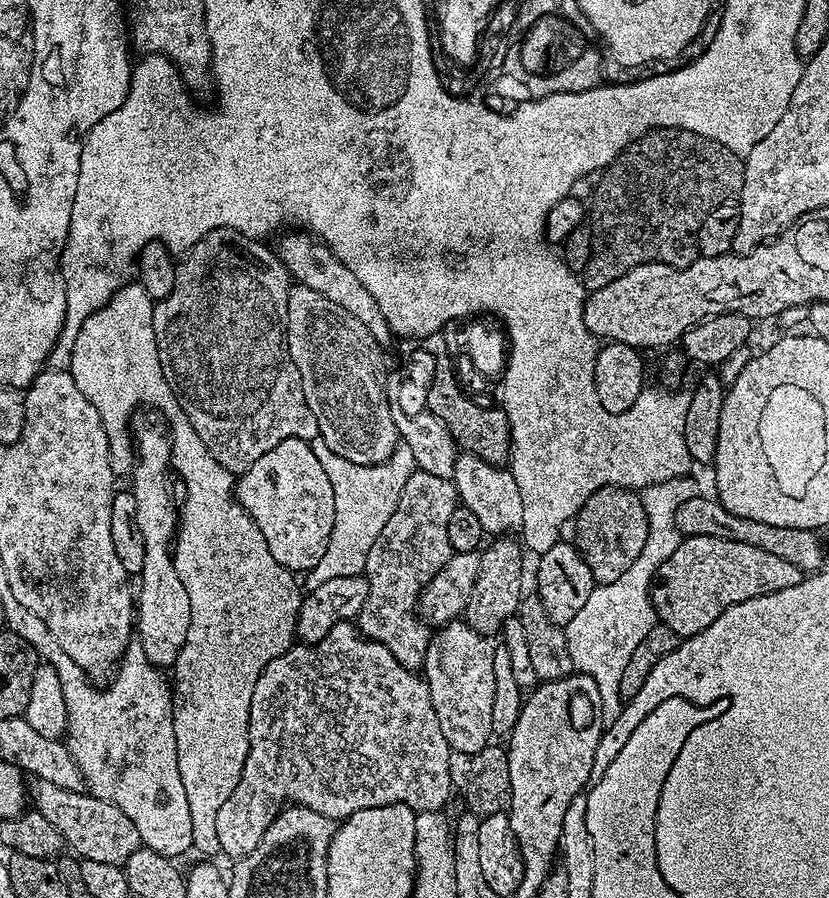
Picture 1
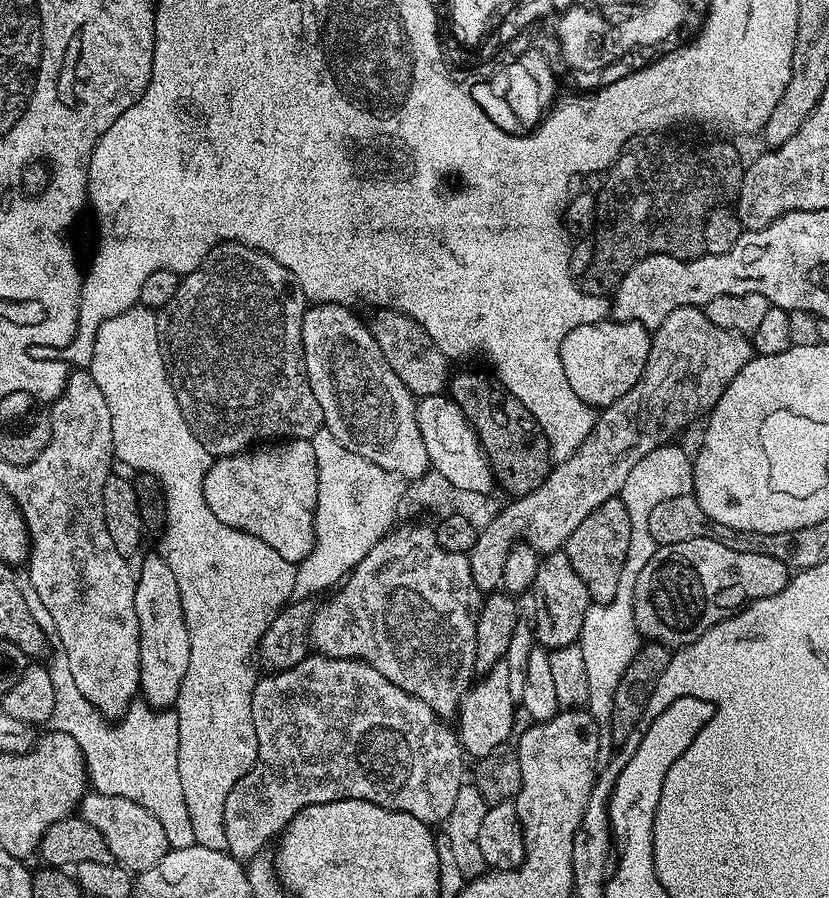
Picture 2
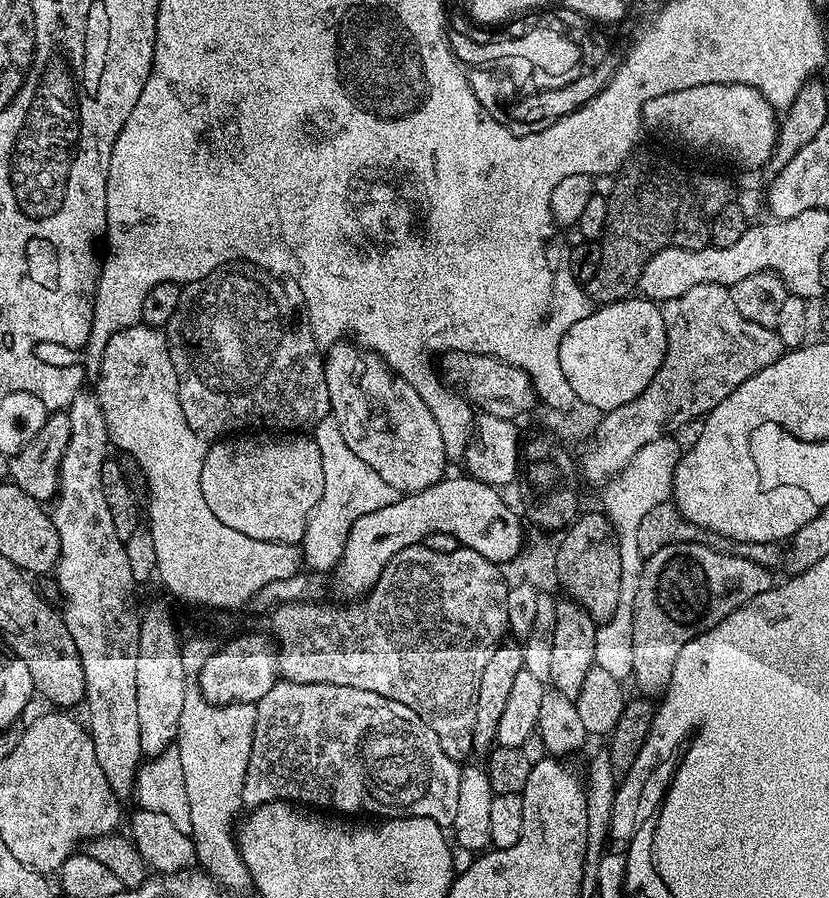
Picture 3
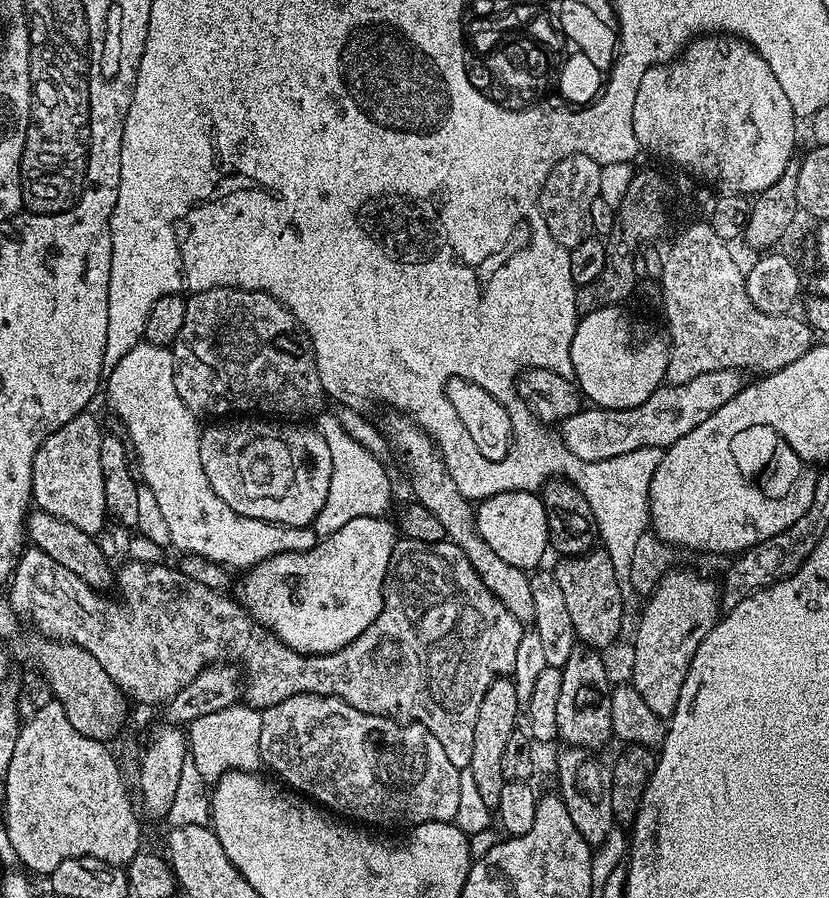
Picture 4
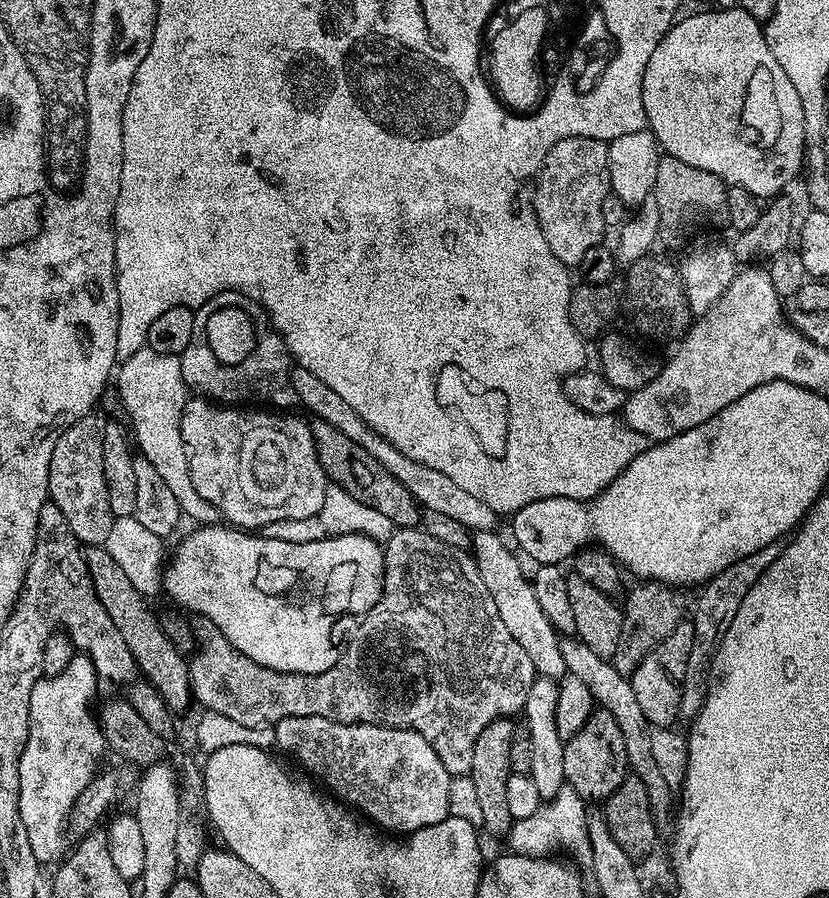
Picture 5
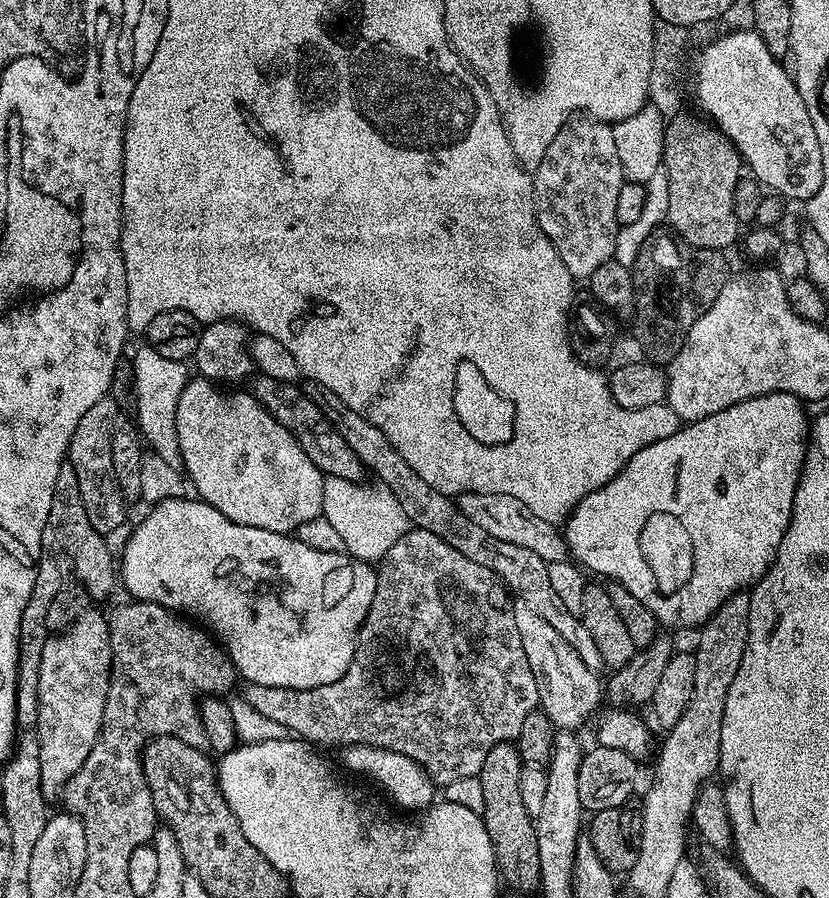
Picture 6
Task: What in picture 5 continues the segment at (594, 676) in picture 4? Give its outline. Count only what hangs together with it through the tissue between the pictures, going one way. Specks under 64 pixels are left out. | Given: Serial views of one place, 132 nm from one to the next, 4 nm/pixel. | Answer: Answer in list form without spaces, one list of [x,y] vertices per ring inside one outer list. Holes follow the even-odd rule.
[[[604,707],[593,710],[588,721],[573,736],[565,739],[562,770],[566,784],[586,802],[607,800],[629,776],[630,769],[622,732],[613,715]]]

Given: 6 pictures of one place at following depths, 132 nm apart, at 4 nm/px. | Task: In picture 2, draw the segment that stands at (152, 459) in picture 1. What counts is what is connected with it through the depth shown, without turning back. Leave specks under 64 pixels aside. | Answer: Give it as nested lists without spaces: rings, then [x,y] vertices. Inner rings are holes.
[[[159,554],[145,555],[141,562],[141,572],[136,577],[134,590],[134,610],[138,614],[140,627],[139,654],[139,693],[144,702],[151,708],[166,710],[176,703],[182,679],[186,674],[190,660],[190,634],[186,630],[186,618],[182,614],[182,598],[178,594],[177,579]]]

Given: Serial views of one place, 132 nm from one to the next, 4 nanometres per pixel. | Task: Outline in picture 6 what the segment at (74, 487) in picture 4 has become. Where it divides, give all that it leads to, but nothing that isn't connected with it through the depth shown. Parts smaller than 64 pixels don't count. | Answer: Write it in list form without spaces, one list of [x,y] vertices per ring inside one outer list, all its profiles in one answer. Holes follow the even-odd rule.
[[[111,395],[103,396],[98,402],[94,402],[94,406],[90,406],[90,410],[86,410],[86,414],[82,414],[82,418],[78,418],[78,426],[74,426],[66,457],[67,463],[71,464],[78,478],[78,494],[82,498],[82,506],[86,508],[86,518],[90,518],[90,526],[101,534],[126,523],[126,501],[114,474],[112,457],[114,422],[118,415],[118,409],[112,399]]]

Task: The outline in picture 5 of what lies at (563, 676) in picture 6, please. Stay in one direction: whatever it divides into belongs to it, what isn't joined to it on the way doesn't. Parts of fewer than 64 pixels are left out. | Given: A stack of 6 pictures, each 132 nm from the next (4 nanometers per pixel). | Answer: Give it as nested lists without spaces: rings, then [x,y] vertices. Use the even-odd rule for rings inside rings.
[[[495,531],[477,532],[471,537],[471,547],[476,548],[474,559],[478,574],[482,578],[482,586],[488,588],[488,593],[494,598],[494,606],[498,606],[498,615],[501,616],[506,630],[510,630],[513,638],[518,638],[518,646],[526,650],[537,673],[553,678],[563,677],[566,671],[559,649],[561,637],[546,618],[546,614],[542,614],[542,606],[538,606],[538,598],[534,598],[529,573],[524,573],[524,568],[520,565],[521,557],[511,547],[508,549],[503,538],[496,535]]]

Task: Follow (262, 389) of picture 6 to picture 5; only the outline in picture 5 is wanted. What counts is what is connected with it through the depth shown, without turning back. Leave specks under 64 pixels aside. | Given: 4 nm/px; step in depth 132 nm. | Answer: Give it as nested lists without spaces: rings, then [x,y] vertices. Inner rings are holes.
[[[313,419],[310,427],[324,475],[335,487],[337,484],[345,492],[343,495],[349,501],[357,500],[364,507],[361,509],[368,512],[386,514],[389,525],[396,528],[414,528],[421,523],[422,509],[414,494],[410,494],[410,490],[406,490],[406,486],[398,482],[398,478],[390,474],[390,470],[386,470],[373,456],[366,454],[366,450],[362,450],[362,446],[358,446],[354,438],[346,438],[342,430],[334,430],[334,426],[330,426],[330,422],[325,420]]]

